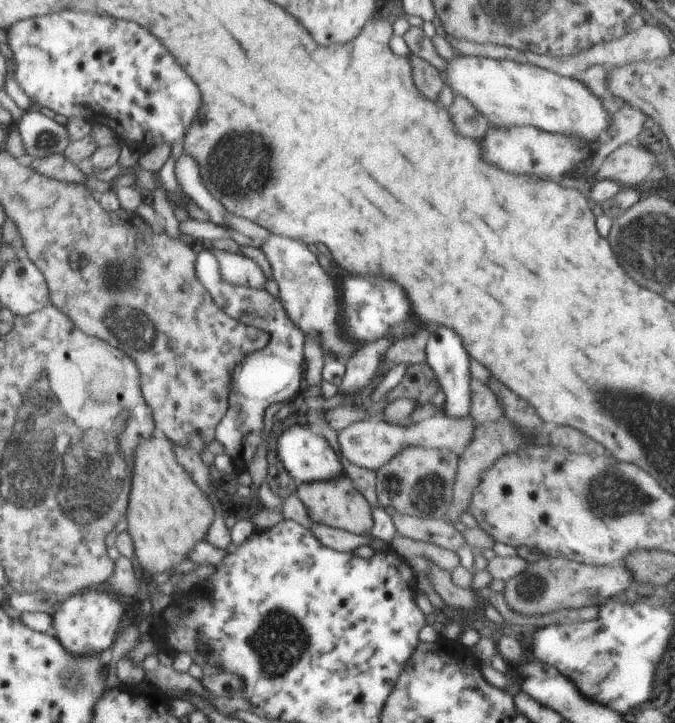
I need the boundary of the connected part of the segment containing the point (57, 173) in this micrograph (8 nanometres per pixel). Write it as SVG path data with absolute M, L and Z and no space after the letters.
M51 154L47 158L32 158L30 161L32 168L45 176L59 181L83 184L87 190L92 191L87 186L87 176L62 154Z

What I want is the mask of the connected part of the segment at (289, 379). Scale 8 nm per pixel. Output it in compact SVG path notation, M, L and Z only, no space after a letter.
M202 250L198 254L196 274L226 314L245 325L263 329L272 339L264 350L248 356L239 364L239 368L234 369L230 384L230 405L216 432L216 439L227 448L226 454L231 459L242 458L243 466L249 468L259 446L263 444L267 408L273 402L290 402L304 386L305 333L287 315L279 298L267 290L241 287L225 281L214 250Z

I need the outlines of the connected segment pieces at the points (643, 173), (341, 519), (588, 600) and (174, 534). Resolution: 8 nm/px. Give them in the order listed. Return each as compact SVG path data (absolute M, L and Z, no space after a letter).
M634 142L619 145L605 159L590 182L611 180L624 187L641 188L653 166L653 156Z
M346 474L329 482L300 483L296 492L303 500L303 504L307 506L313 522L343 529L356 535L370 534L373 526L370 506L365 498L353 488Z
M543 557L536 562L527 563L525 570L504 581L503 598L507 608L519 614L548 614L549 612L568 613L582 606L597 606L611 596L617 596L628 587L634 586L634 578L631 572L625 568L624 562L621 566L593 566L587 563L576 563L561 557Z
M155 438L143 440L135 450L135 464L133 465L133 479L131 488L131 504L128 508L128 528L136 548L136 556L140 566L152 576L171 573L181 562L189 558L193 548L206 540L211 524L220 512L218 506L203 492L202 488L194 481L194 477L179 462L175 443L169 438Z

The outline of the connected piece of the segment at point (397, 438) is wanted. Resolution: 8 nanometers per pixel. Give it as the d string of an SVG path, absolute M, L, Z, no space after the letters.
M443 412L436 413L433 417L421 420L416 424L388 424L383 420L375 418L367 418L348 425L342 432L339 432L339 440L341 448L338 450L341 456L347 458L347 462L351 462L359 468L376 471L383 464L389 462L393 456L399 454L401 450L409 447L423 447L426 449L447 450L461 456L467 444L473 438L475 423L469 418L455 419L446 416Z

